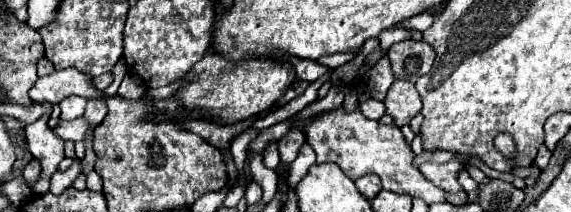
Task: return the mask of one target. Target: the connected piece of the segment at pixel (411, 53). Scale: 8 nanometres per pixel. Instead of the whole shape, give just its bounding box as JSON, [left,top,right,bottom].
[387,39,435,83]

